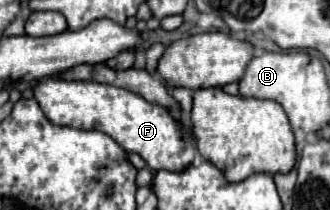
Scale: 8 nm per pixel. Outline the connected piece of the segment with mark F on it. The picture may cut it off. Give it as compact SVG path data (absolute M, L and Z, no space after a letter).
M47 77L33 87L33 97L53 125L103 131L113 137L125 151L139 153L147 167L155 173L163 169L183 171L197 155L189 127L175 121L167 109L149 103L127 89L95 81L67 81L59 77Z

